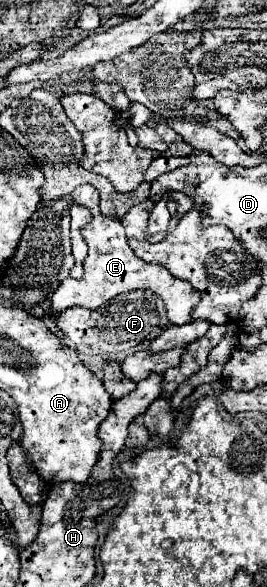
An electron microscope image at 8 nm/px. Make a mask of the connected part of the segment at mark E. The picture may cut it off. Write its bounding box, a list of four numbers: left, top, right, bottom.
[51,185,201,325]

